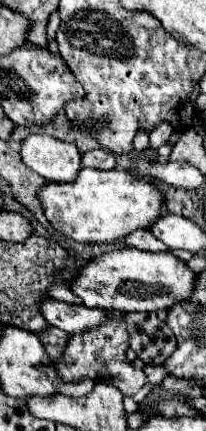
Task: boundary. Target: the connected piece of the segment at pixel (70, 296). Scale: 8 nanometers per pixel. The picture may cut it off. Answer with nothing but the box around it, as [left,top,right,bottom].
[48,285,80,305]

